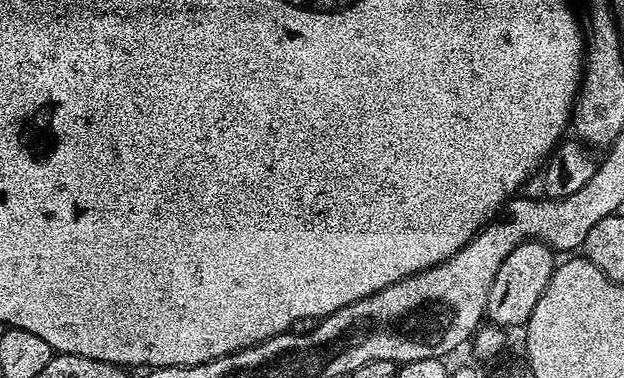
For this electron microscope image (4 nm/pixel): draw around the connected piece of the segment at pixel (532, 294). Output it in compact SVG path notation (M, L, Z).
M525 242L512 248L512 252L504 256L500 272L496 272L496 280L492 280L492 292L488 292L486 318L501 328L525 327L536 308L536 300L540 300L544 288L548 288L548 280L554 274L555 265L555 251L543 242Z

